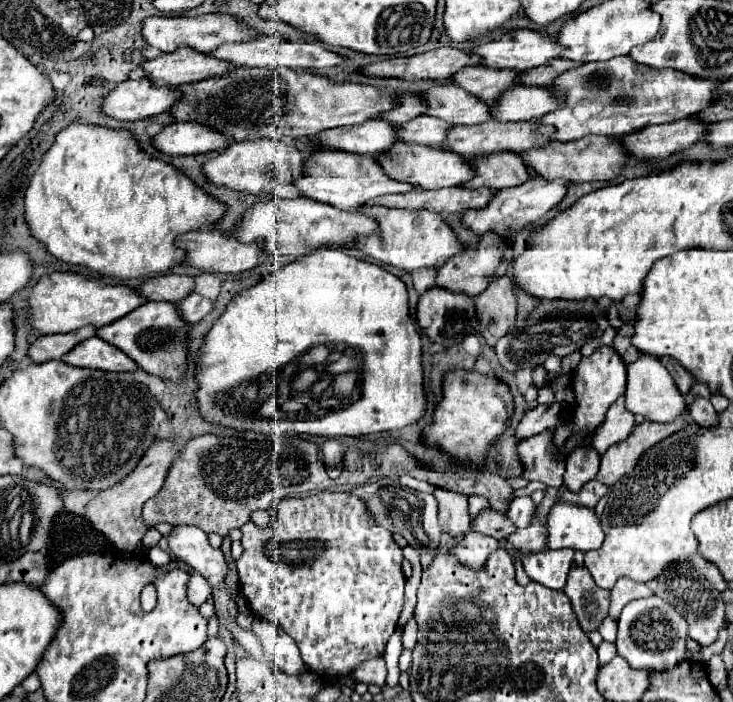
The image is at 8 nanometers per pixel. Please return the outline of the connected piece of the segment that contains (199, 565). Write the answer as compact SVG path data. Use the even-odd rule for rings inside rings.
M176 526L168 536L170 550L178 560L200 572L210 584L218 584L226 578L228 564L222 550L214 550L208 544L208 536L196 526Z

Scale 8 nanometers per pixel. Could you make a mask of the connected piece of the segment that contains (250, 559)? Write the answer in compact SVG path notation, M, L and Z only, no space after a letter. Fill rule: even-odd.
M316 492L304 498L286 498L278 502L268 528L260 528L250 520L240 530L244 548L236 560L240 592L252 614L286 630L300 648L300 656L310 672L320 678L348 676L362 662L384 656L404 604L406 580L400 566L402 550L392 534L376 524L360 498L344 492Z

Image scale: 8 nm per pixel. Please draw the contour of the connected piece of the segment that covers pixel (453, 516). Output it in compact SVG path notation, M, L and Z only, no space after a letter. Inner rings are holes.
M436 488L434 498L438 500L438 520L442 532L450 536L460 536L468 532L472 522L468 514L468 496Z

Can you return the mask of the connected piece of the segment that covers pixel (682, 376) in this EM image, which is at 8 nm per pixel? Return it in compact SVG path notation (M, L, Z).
M668 360L666 366L668 366L668 370L674 374L674 380L676 380L676 384L678 384L678 390L680 390L682 394L688 394L690 388L692 388L692 382L694 382L692 374L686 372L676 360Z

